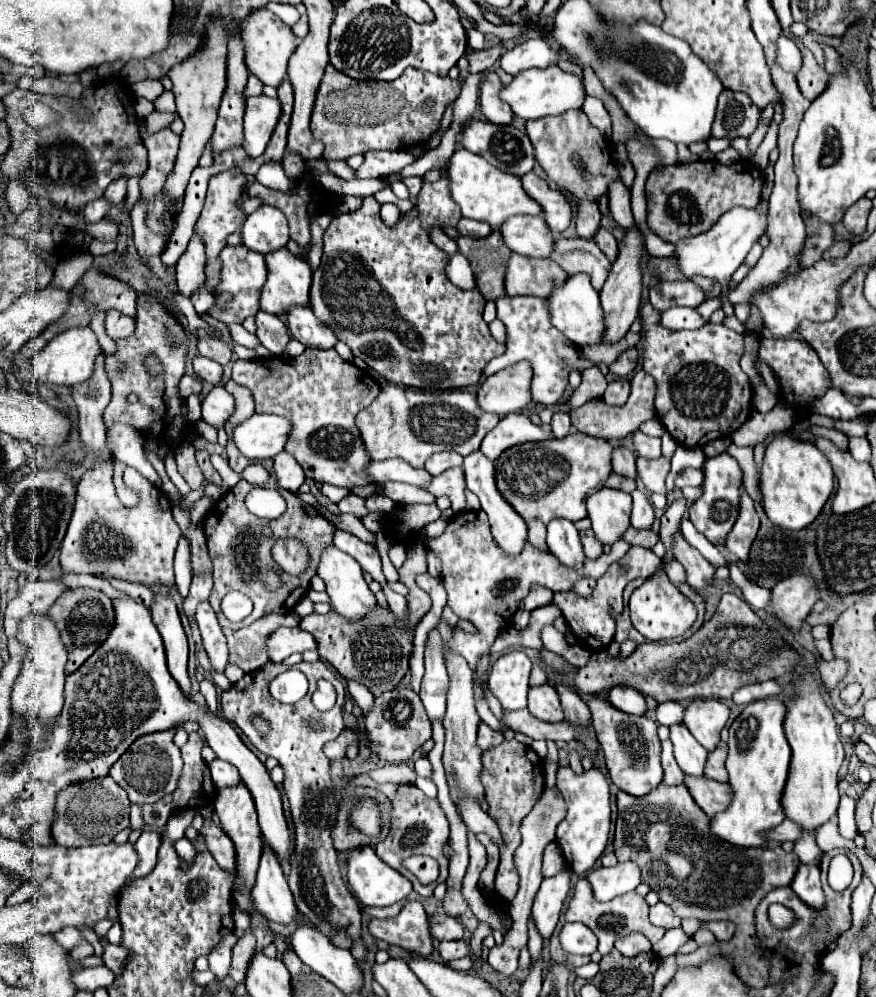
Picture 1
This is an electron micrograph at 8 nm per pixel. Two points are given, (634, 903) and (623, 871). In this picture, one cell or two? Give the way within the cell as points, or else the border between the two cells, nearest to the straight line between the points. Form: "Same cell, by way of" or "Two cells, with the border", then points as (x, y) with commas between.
Two cells, with the border (586, 877), (592, 885), (594, 896), (600, 902), (610, 901), (628, 892), (636, 891)

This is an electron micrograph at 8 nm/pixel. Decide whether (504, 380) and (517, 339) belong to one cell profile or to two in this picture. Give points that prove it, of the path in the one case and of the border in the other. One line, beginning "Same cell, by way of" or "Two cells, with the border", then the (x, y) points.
Two cells, with the border (487, 377), (497, 374), (508, 366), (513, 366), (516, 362), (521, 362), (522, 360), (530, 361), (533, 368), (533, 378), (531, 381), (532, 404)

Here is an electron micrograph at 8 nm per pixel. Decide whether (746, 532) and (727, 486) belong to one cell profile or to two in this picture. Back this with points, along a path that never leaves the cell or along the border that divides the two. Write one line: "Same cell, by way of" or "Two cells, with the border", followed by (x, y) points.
Two cells, with the border (724, 545), (726, 536), (734, 527), (740, 513), (741, 487), (743, 487)

